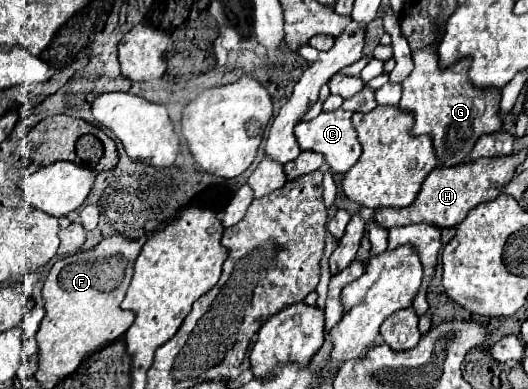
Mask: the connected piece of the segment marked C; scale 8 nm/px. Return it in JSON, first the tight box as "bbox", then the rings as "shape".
{"bbox":[295,109,361,175],"shape":[[[337,109],[333,113],[321,113],[319,117],[315,117],[311,121],[301,121],[295,127],[295,137],[297,137],[301,149],[309,149],[309,151],[317,151],[317,153],[325,155],[325,165],[333,173],[341,173],[341,175],[347,173],[361,157],[361,143],[357,139],[355,127],[351,123],[351,111],[345,111],[345,109]]]}

